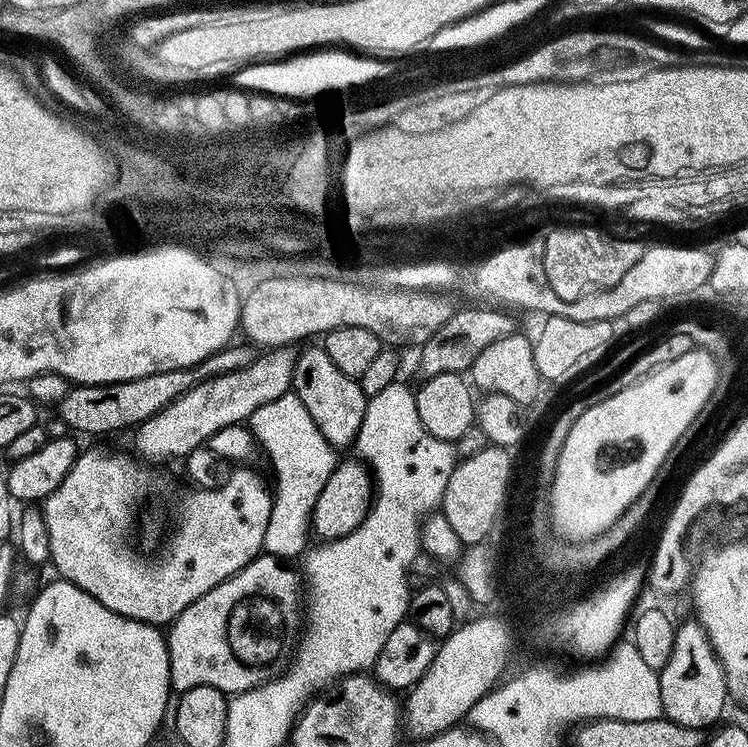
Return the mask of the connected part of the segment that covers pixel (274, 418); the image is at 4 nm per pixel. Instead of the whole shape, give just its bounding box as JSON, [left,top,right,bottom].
[250,390,333,560]

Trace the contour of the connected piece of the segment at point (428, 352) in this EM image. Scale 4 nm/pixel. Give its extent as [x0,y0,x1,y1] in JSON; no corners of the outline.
[418,306,517,378]

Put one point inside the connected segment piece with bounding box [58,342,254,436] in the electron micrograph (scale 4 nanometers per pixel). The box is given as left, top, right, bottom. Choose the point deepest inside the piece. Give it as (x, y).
(95, 409)

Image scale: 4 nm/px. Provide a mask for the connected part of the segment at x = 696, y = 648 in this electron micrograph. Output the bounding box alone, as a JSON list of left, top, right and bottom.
[658,618,730,730]

